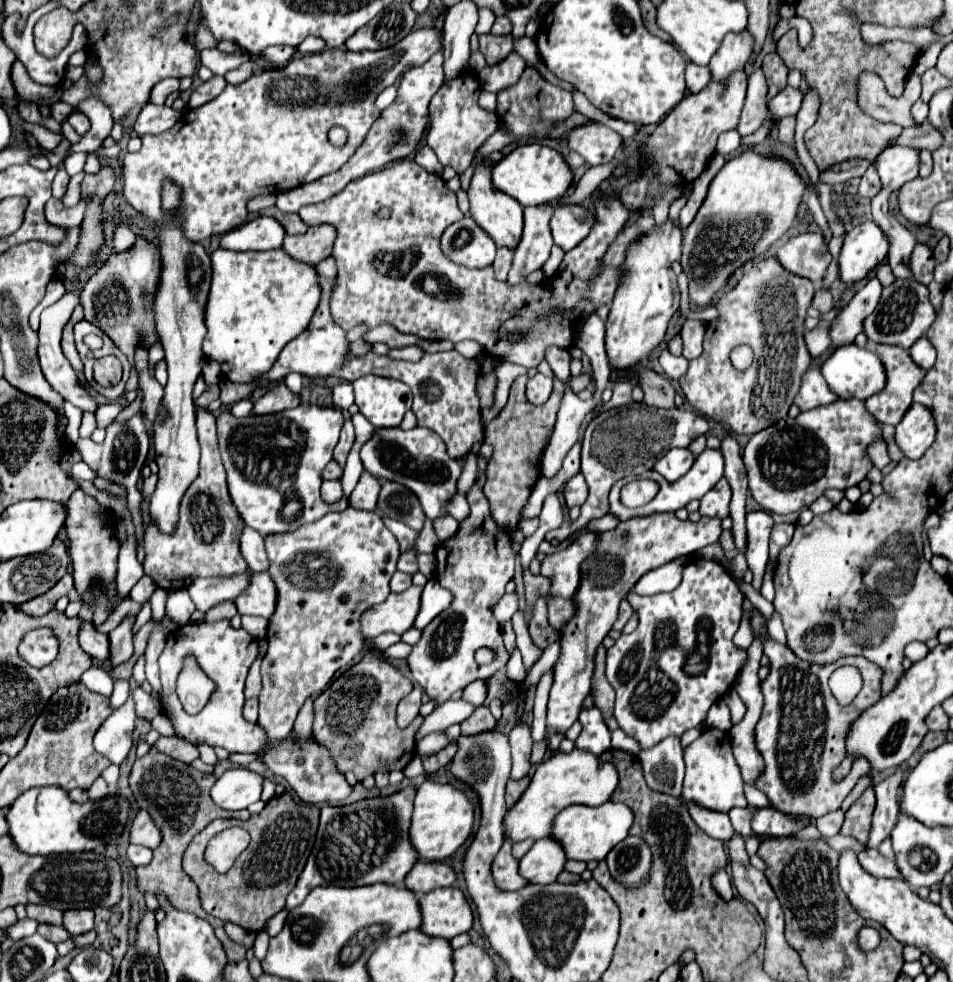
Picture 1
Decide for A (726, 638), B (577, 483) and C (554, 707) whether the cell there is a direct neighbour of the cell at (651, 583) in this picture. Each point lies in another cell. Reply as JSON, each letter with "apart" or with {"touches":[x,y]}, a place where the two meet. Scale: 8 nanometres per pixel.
{"A":{"touches":[663,591]},"B":"apart","C":{"touches":[656,568]}}

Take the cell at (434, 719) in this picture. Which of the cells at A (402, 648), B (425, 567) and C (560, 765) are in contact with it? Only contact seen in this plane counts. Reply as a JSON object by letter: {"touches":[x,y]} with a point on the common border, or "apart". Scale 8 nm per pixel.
{"A":"apart","B":"apart","C":"apart"}

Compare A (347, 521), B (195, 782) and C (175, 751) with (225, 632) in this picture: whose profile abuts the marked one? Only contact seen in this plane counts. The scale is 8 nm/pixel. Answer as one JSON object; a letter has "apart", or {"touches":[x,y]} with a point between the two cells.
{"A":{"touches":[265,731]},"B":"apart","C":{"touches":[185,739]}}

